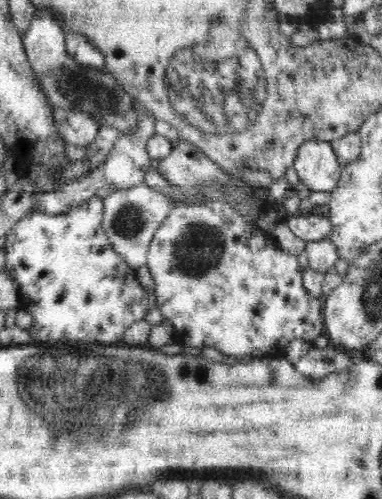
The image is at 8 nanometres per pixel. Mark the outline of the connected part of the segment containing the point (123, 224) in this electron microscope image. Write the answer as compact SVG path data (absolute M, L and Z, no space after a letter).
M141 182L135 187L114 189L102 200L102 228L115 252L131 267L146 265L150 243L156 229L173 209L171 198Z

